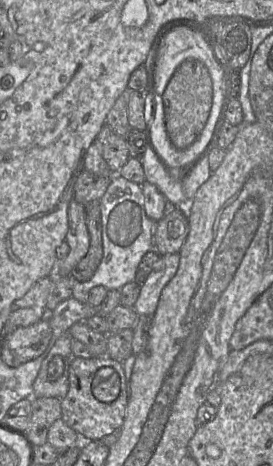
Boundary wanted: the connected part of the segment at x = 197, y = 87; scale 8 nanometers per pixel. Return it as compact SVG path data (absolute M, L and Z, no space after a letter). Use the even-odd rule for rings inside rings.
M185 59L176 68L161 94L165 129L170 142L178 149L188 148L199 138L209 118L212 101L215 101L213 104L218 104L219 99L222 99L223 67L216 59L215 64L217 67L211 59ZM206 64L210 71L217 70L217 82L213 81Z

